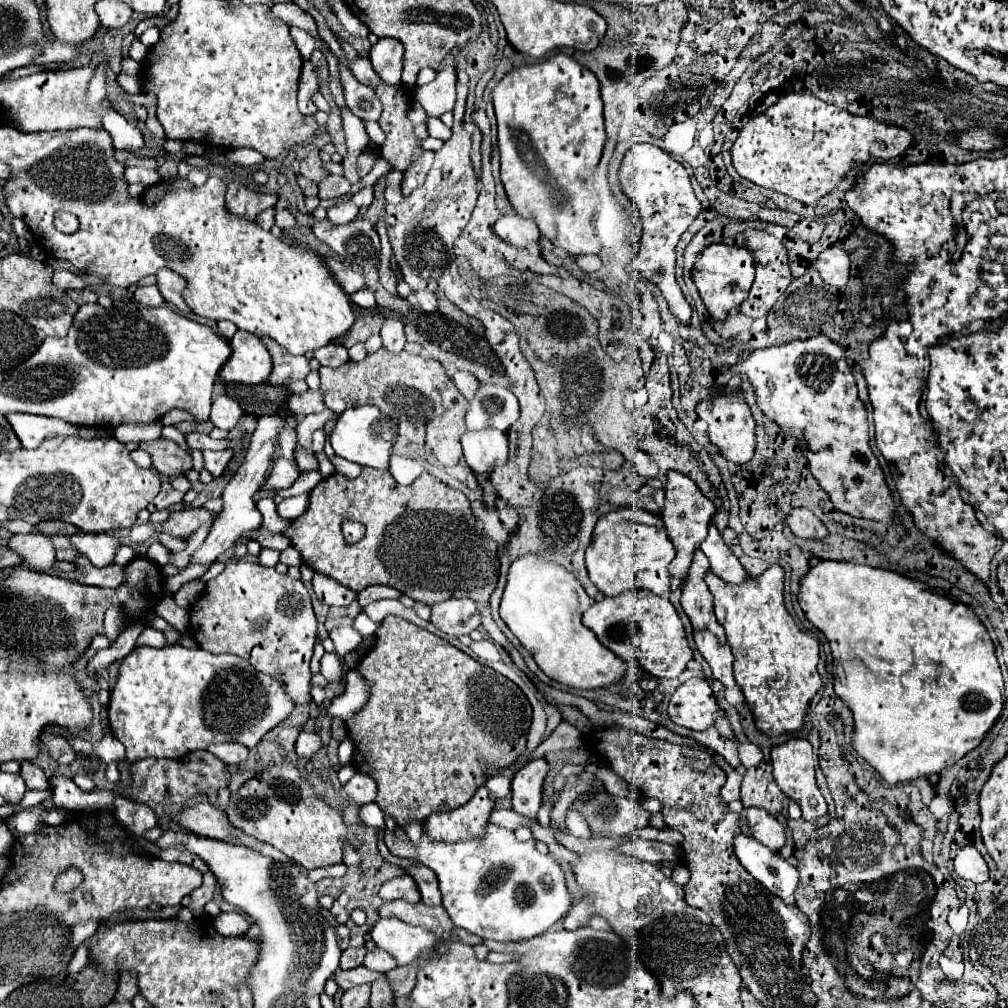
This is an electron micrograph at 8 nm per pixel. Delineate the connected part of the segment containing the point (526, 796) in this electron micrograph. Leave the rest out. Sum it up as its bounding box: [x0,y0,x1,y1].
[512,758,550,818]

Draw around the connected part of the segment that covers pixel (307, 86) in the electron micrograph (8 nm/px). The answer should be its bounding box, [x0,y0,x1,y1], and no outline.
[298,60,320,114]

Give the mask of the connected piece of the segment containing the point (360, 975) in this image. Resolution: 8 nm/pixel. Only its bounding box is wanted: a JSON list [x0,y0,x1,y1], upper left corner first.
[334,966,384,990]

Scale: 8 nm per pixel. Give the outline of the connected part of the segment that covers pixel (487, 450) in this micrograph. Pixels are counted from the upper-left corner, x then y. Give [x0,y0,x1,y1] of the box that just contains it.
[462,428,508,476]

